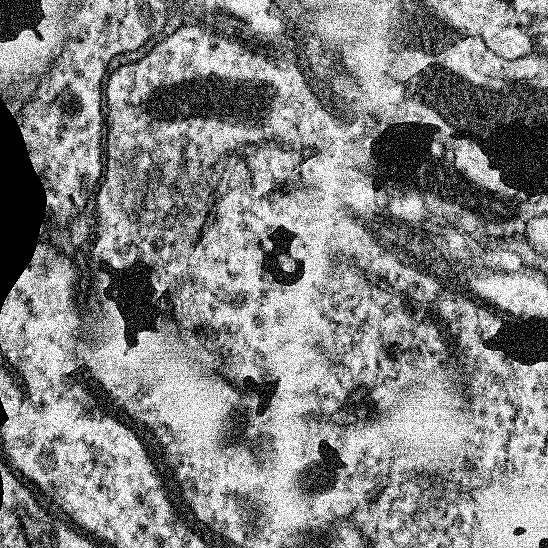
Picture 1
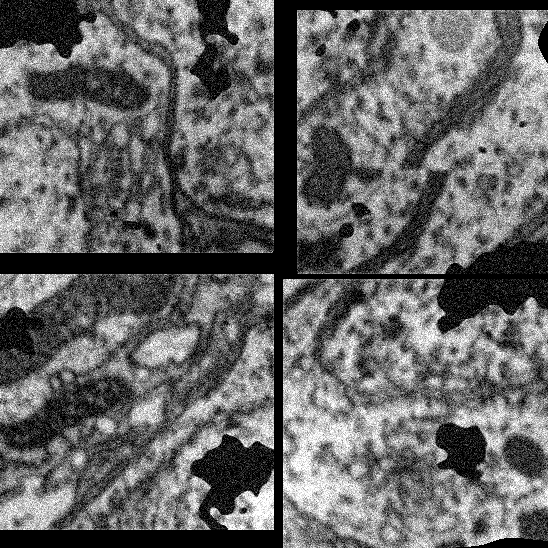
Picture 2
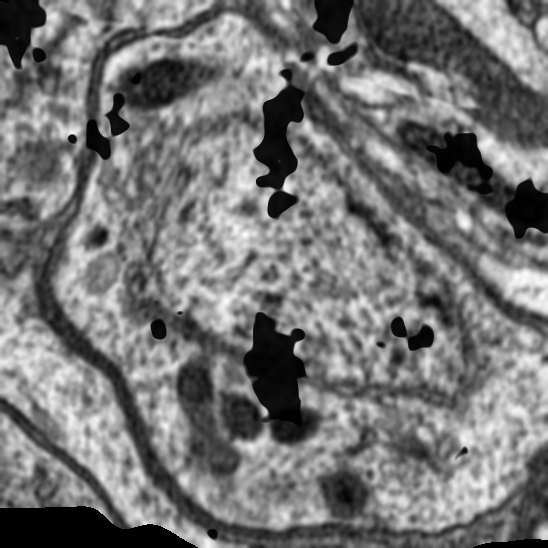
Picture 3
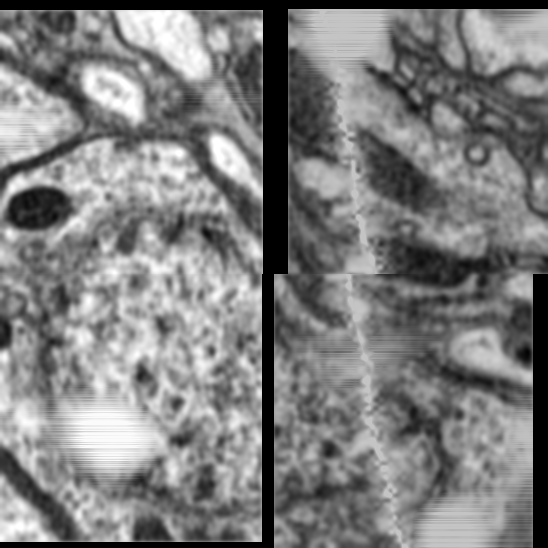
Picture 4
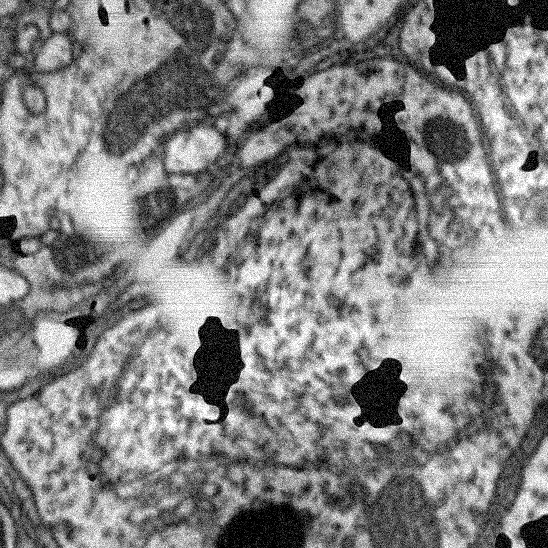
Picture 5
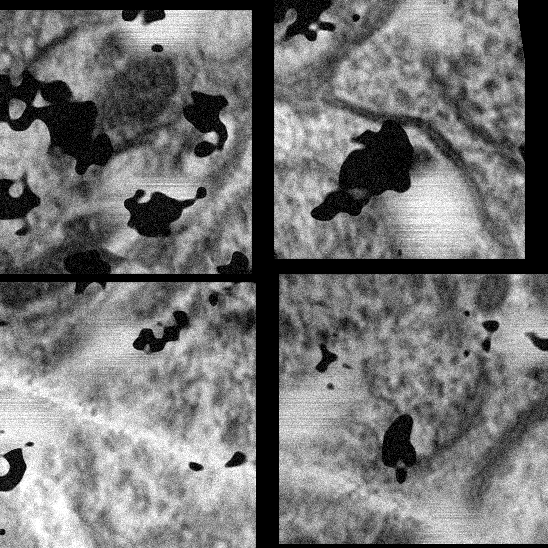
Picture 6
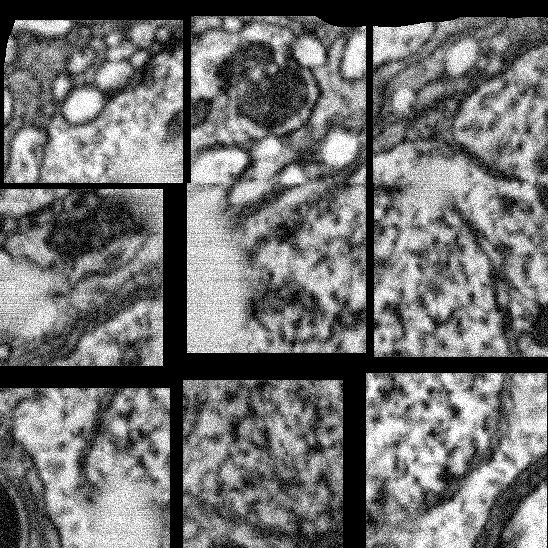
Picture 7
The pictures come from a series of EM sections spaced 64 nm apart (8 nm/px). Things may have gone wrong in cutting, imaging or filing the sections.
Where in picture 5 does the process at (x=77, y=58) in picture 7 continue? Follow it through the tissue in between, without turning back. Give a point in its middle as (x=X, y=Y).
(x=25, y=40)

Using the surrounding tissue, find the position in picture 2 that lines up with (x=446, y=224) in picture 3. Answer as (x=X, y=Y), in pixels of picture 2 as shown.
(x=96, y=460)

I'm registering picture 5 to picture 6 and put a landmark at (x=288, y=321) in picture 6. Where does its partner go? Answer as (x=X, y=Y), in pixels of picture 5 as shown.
(x=276, y=306)

